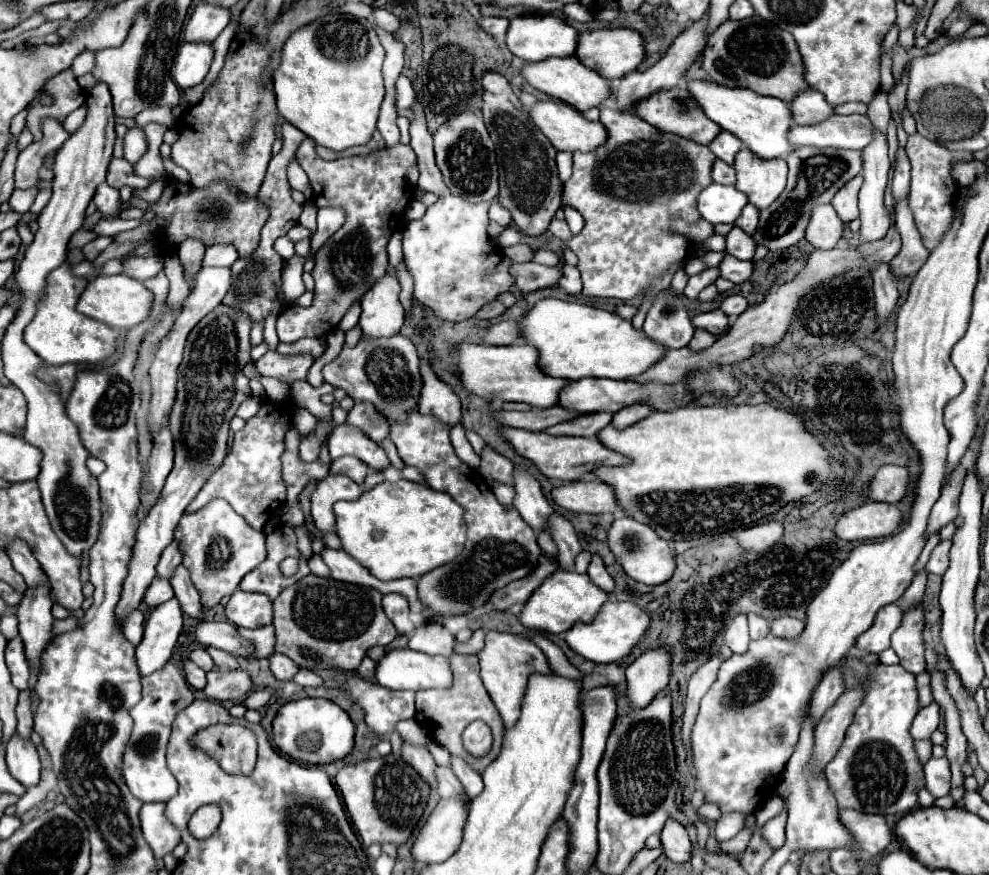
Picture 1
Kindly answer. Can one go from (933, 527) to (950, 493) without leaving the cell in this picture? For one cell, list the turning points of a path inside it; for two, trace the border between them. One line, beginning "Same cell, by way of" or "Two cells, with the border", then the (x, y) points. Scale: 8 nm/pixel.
Same cell, by way of (939, 509)

